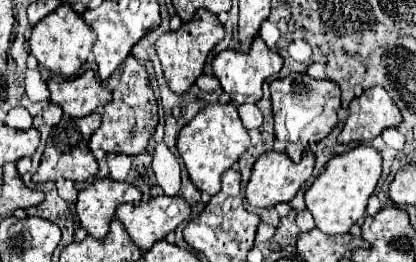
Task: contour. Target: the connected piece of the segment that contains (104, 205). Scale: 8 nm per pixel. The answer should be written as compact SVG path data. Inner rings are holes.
M96 179L78 193L76 213L88 235L102 239L108 233L110 219L120 203L140 205L140 191L126 181Z

